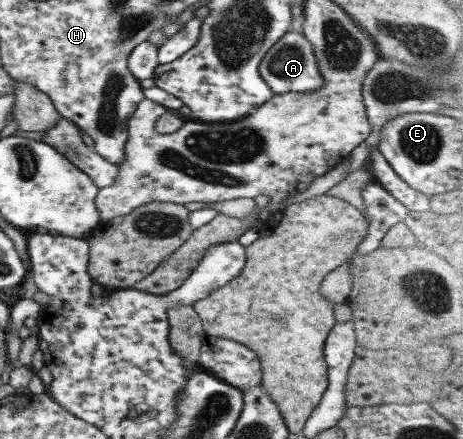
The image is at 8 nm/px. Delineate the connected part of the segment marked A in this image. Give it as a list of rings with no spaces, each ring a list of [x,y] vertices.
[[[289,31],[272,45],[260,61],[258,70],[273,94],[307,93],[317,91],[324,84],[324,79],[318,70],[314,47],[307,38],[296,31]]]

